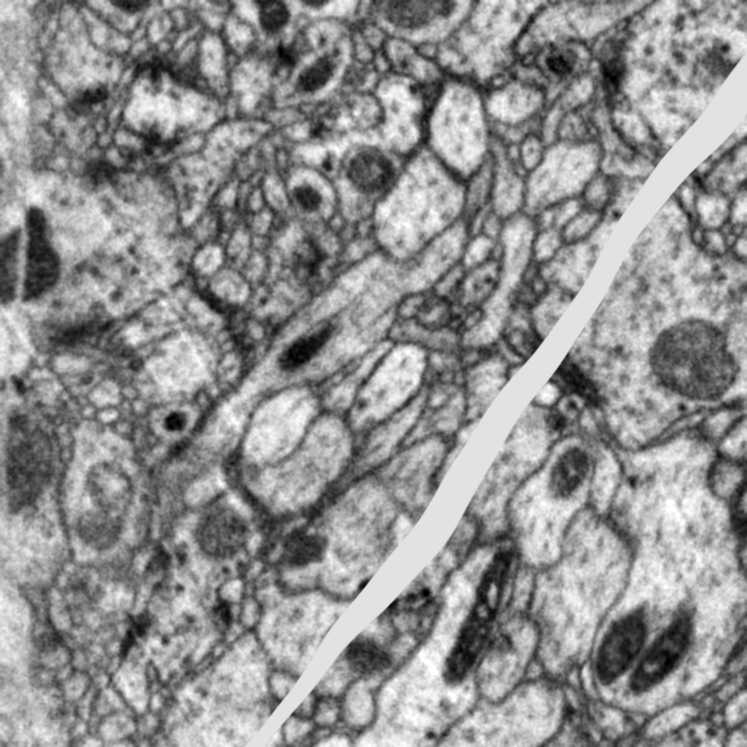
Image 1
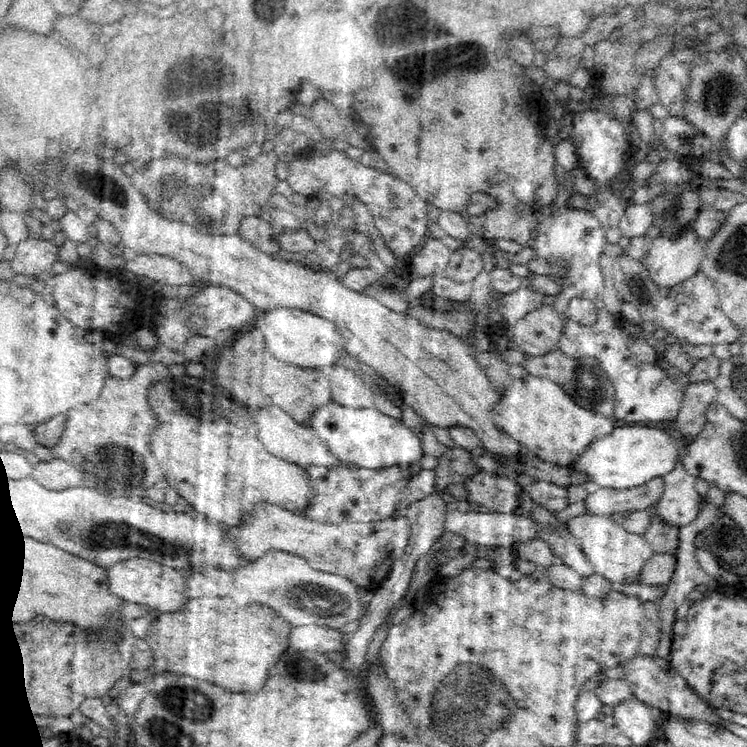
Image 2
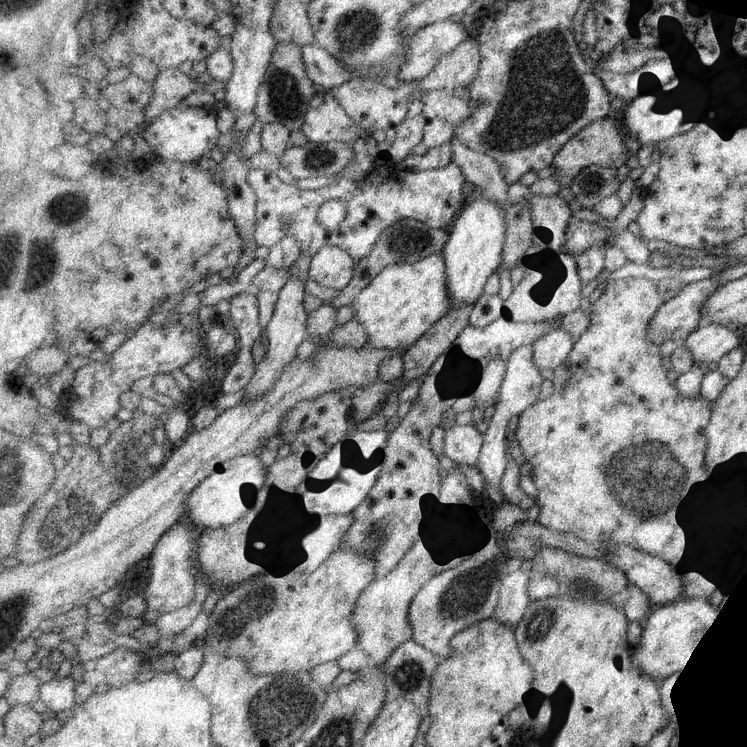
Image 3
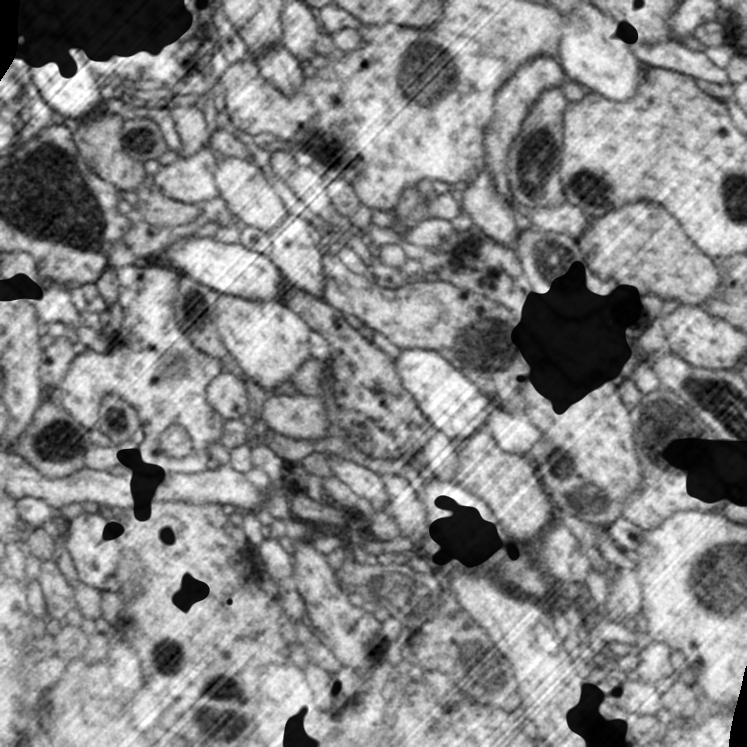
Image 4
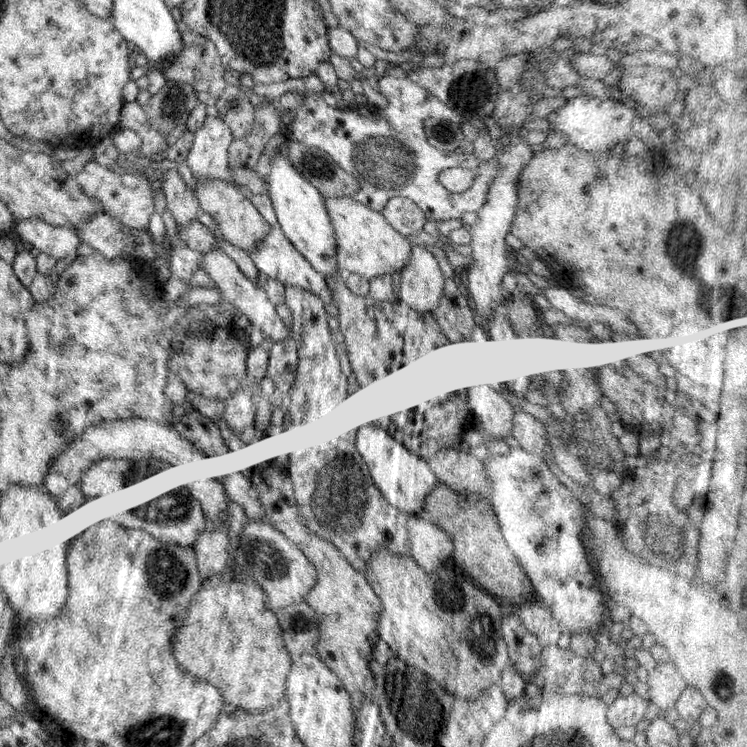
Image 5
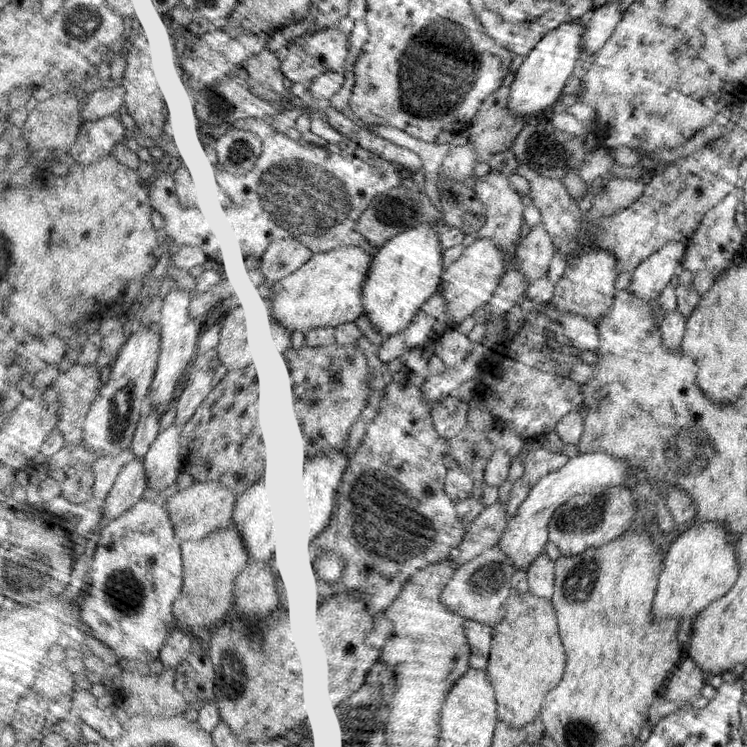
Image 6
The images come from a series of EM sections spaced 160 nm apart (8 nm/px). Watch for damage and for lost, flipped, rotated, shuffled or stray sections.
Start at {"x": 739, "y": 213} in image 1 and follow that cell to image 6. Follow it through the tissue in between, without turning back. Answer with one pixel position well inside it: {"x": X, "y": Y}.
{"x": 648, "y": 282}

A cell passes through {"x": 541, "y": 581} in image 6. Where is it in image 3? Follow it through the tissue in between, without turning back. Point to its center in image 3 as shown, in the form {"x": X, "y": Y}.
{"x": 515, "y": 598}

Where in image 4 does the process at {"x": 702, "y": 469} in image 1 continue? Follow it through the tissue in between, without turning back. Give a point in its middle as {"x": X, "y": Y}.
{"x": 676, "y": 145}

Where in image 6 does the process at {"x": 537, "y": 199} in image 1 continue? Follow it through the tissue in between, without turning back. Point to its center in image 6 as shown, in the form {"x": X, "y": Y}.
{"x": 470, "y": 282}

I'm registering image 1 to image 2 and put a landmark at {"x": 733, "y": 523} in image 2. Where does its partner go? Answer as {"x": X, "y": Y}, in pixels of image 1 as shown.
{"x": 544, "y": 62}

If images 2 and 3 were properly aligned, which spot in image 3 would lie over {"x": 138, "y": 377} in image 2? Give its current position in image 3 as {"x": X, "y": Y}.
{"x": 209, "y": 643}

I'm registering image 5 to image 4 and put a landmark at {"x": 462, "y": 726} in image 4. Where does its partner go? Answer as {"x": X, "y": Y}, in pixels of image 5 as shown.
{"x": 716, "y": 519}

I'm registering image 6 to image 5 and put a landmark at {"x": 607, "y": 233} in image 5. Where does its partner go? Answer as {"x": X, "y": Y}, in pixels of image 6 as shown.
{"x": 76, "y": 250}

